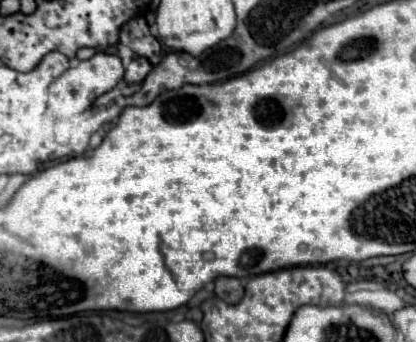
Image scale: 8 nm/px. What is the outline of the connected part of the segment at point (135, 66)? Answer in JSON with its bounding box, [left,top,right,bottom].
[123,57,151,83]

